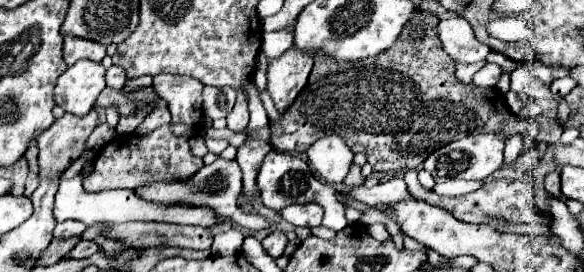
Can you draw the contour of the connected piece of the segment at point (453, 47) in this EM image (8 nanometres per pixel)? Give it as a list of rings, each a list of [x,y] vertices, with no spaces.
[[[460,16],[440,20],[438,36],[440,36],[444,52],[458,64],[480,62],[490,52],[490,48],[486,44],[478,42],[470,24]]]

